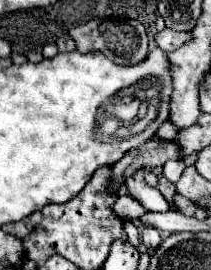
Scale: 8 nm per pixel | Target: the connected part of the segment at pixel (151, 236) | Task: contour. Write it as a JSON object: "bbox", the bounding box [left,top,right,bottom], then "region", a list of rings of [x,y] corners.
{"bbox":[140,227,162,251],"region":[[[144,227],[144,229],[140,231],[140,237],[142,237],[142,243],[144,243],[150,251],[156,249],[156,247],[160,245],[160,241],[162,241],[160,233],[158,233],[154,227]]]}

